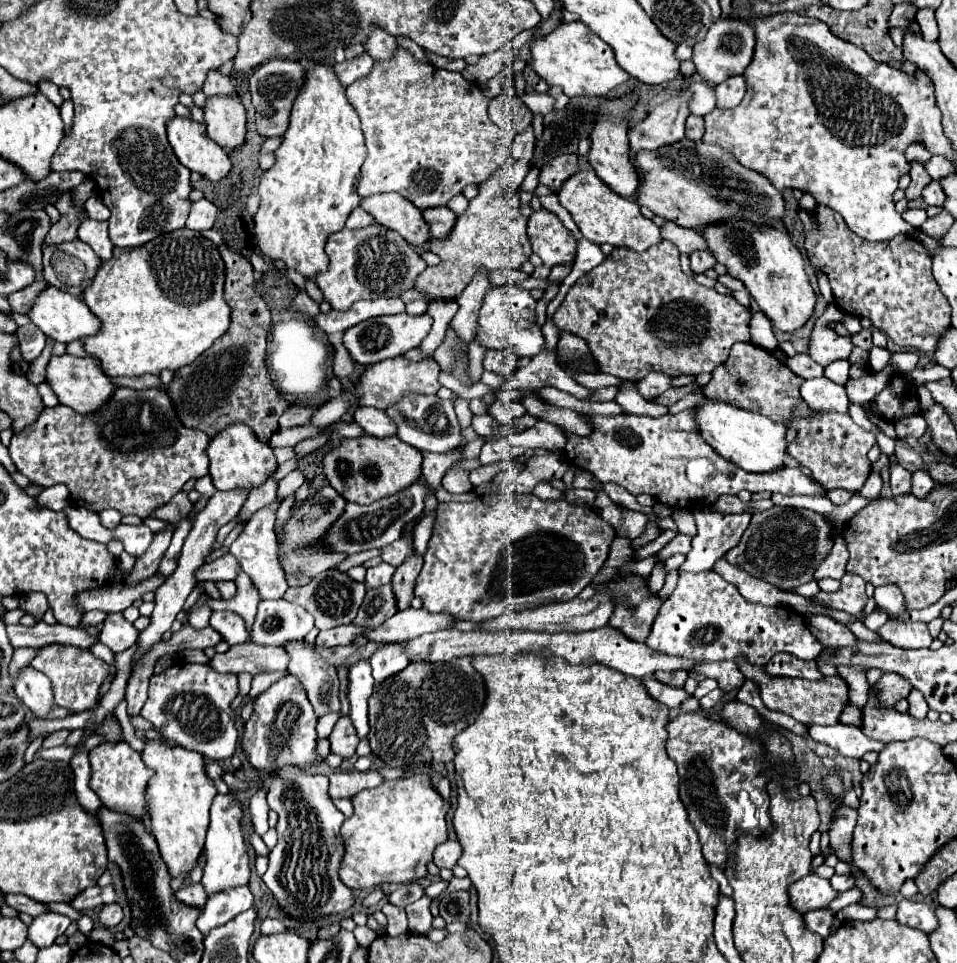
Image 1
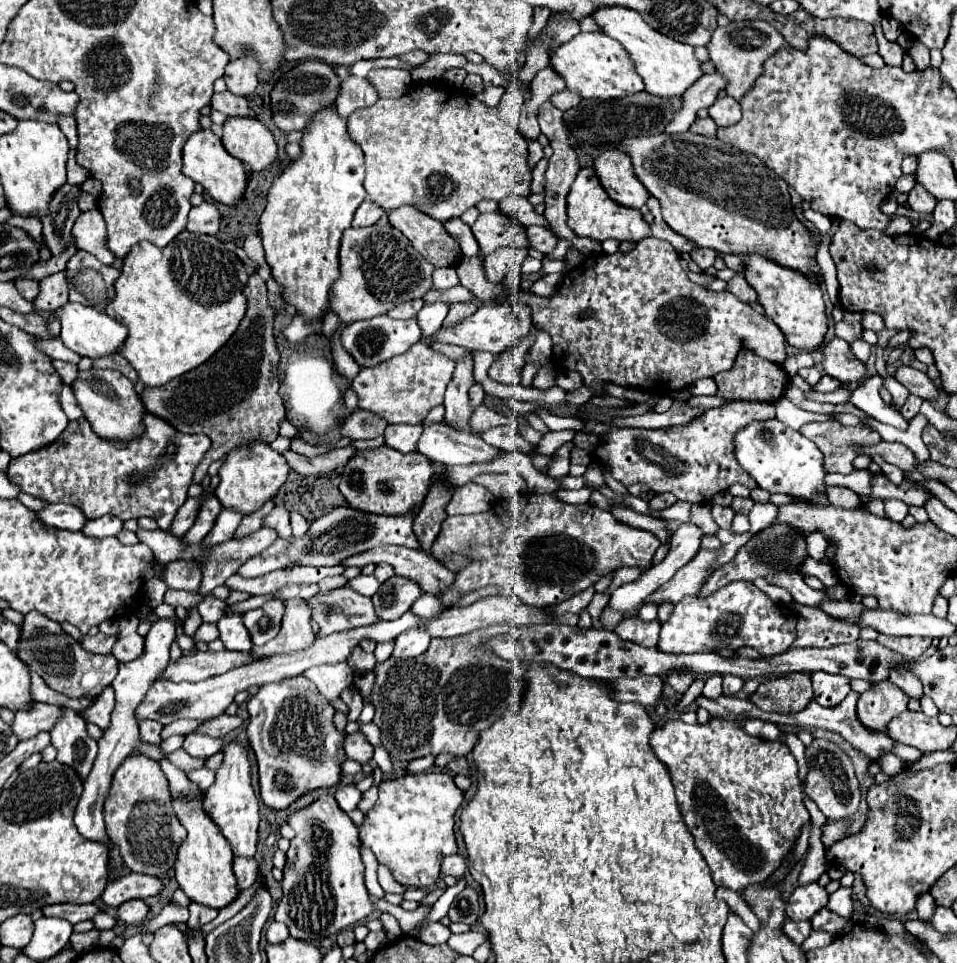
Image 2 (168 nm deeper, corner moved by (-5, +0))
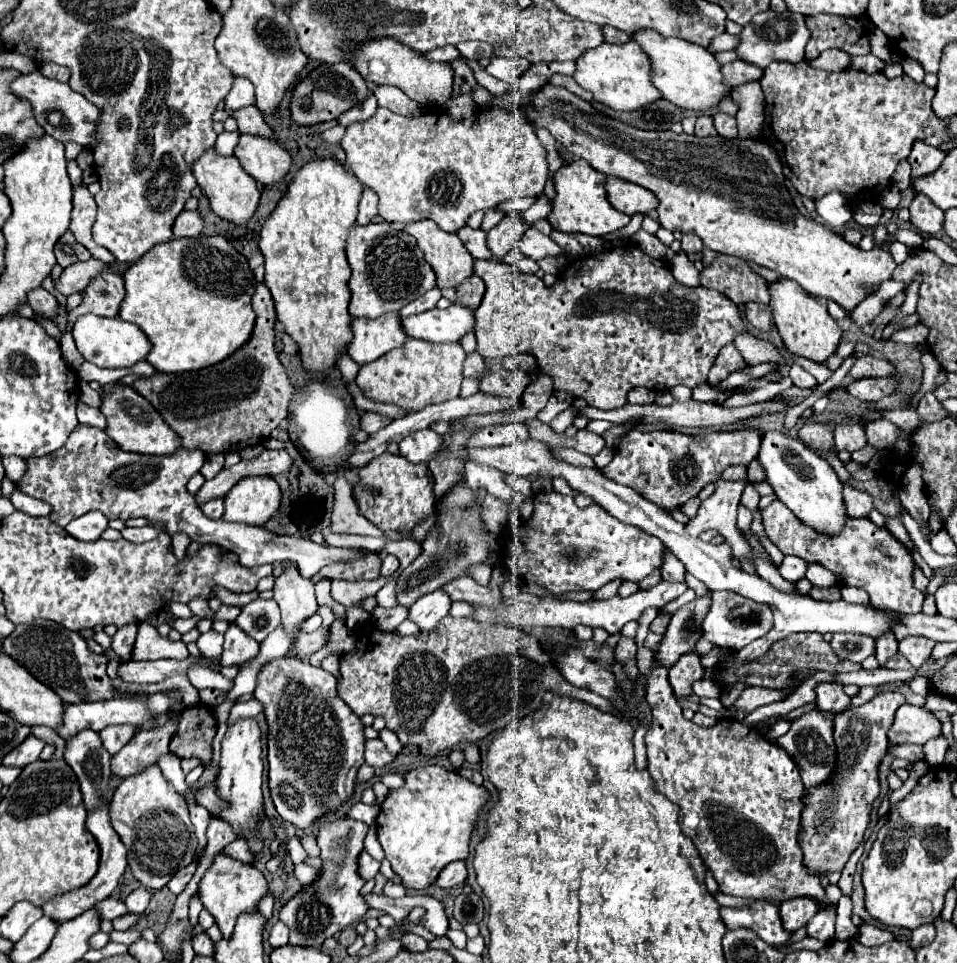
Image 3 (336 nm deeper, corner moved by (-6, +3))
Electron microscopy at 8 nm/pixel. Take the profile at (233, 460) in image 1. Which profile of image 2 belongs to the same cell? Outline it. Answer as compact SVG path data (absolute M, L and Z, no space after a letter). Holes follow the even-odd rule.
M251 441L249 445L243 445L241 449L233 449L233 453L225 455L225 461L219 469L219 487L215 489L215 497L221 501L221 505L241 511L243 515L249 515L257 511L265 501L277 495L277 489L287 481L289 465L285 457L273 449L269 449L267 443Z

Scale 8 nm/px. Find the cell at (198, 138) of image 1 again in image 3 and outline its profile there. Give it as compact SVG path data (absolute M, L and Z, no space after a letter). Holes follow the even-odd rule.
M210 148L210 150L206 150L206 154L202 154L202 158L198 162L194 162L194 176L196 176L196 182L202 188L202 192L208 196L210 208L216 216L220 216L222 220L228 220L236 226L246 224L254 216L254 212L260 204L260 188L258 188L258 182L254 182L254 178L250 178L250 174L246 174L246 170L242 170L238 158L218 156Z

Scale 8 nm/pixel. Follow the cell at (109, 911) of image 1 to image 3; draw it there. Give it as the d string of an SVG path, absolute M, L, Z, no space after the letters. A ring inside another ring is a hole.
M140 886L138 890L134 890L134 892L126 898L126 906L128 906L128 910L130 910L130 912L146 914L150 900L152 900L152 892L150 892L150 890L146 890L144 886Z

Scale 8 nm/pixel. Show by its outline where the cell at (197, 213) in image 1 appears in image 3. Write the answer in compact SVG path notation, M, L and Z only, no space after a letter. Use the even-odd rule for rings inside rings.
M182 210L182 214L178 214L178 218L174 220L174 226L172 226L172 234L174 238L182 238L182 236L198 236L204 228L204 222L202 222L202 216L194 210L194 212L188 212L188 210Z

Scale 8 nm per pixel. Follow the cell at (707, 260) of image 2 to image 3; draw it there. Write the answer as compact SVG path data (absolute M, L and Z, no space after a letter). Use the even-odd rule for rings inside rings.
M684 234L682 236L682 250L686 252L686 254L690 254L690 252L700 252L702 250L702 240L698 238L698 236L694 236L694 234Z

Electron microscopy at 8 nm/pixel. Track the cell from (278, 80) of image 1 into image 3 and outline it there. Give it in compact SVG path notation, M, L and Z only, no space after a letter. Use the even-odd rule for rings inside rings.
M338 62L338 64L322 64L316 70L312 70L296 88L294 96L290 102L292 108L292 120L296 124L304 126L314 126L322 124L326 120L334 120L346 110L362 104L366 98L372 96L370 86L366 80L348 64L348 62Z

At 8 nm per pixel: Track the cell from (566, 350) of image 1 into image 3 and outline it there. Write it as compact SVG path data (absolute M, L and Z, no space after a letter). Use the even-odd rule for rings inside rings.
M634 388L628 392L628 402L632 402L632 404L654 404L654 396L656 396L654 390Z

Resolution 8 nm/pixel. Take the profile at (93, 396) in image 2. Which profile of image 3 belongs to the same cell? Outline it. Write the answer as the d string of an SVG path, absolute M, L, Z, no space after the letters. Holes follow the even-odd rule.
M118 386L110 396L104 396L100 408L108 420L106 434L126 452L152 454L152 456L170 456L180 448L180 436L166 426L164 418L130 386Z

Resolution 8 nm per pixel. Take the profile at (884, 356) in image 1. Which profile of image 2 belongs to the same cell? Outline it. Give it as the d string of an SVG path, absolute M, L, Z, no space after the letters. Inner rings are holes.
M875 373L871 375L865 383L861 383L857 387L857 393L851 395L851 403L857 407L857 409L863 409L865 413L873 415L877 421L881 423L889 423L901 431L905 431L909 427L909 423L897 413L893 411L889 405L883 403L881 395L879 395L879 389L883 387L883 379Z

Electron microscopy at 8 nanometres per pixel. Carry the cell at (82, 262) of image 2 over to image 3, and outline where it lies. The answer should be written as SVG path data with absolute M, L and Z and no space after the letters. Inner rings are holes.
M104 272L90 286L84 290L84 300L78 308L70 312L70 320L74 322L82 314L96 314L96 316L118 316L120 302L124 300L124 280L118 274Z

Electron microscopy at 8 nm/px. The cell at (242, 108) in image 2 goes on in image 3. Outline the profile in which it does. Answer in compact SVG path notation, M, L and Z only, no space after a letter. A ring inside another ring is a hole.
M246 106L244 110L238 110L234 114L236 122L238 122L238 132L240 134L254 134L254 136L262 136L262 138L274 138L272 128L264 122L264 118L260 116L256 106Z

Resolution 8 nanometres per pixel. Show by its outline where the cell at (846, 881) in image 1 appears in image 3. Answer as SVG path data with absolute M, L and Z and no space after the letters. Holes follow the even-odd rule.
M818 910L818 914L806 926L808 936L824 940L824 942L832 942L834 940L834 920L836 920L836 910Z

